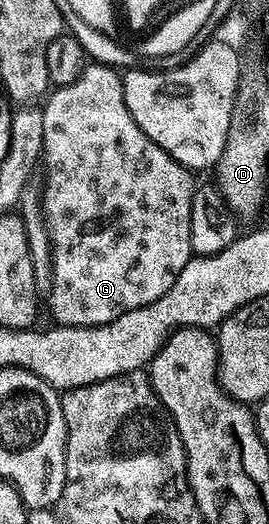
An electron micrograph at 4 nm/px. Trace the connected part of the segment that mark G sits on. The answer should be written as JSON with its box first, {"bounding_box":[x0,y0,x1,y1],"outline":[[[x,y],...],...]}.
{"bounding_box":[43,66,195,327],"outline":[[[86,66],[85,72],[75,81],[71,81],[71,85],[56,88],[44,100],[43,171],[44,167],[43,214],[53,244],[53,281],[47,298],[49,307],[57,318],[54,320],[66,327],[98,327],[115,321],[115,317],[131,309],[139,309],[143,305],[151,305],[151,301],[159,301],[159,297],[163,297],[163,293],[167,293],[167,289],[175,285],[175,277],[183,273],[183,265],[187,265],[187,261],[194,258],[191,245],[191,201],[195,190],[195,175],[182,163],[172,159],[162,147],[155,145],[155,141],[151,141],[151,137],[147,137],[147,133],[143,133],[143,129],[135,125],[135,117],[131,117],[131,109],[127,109],[122,76],[112,66]]]}

